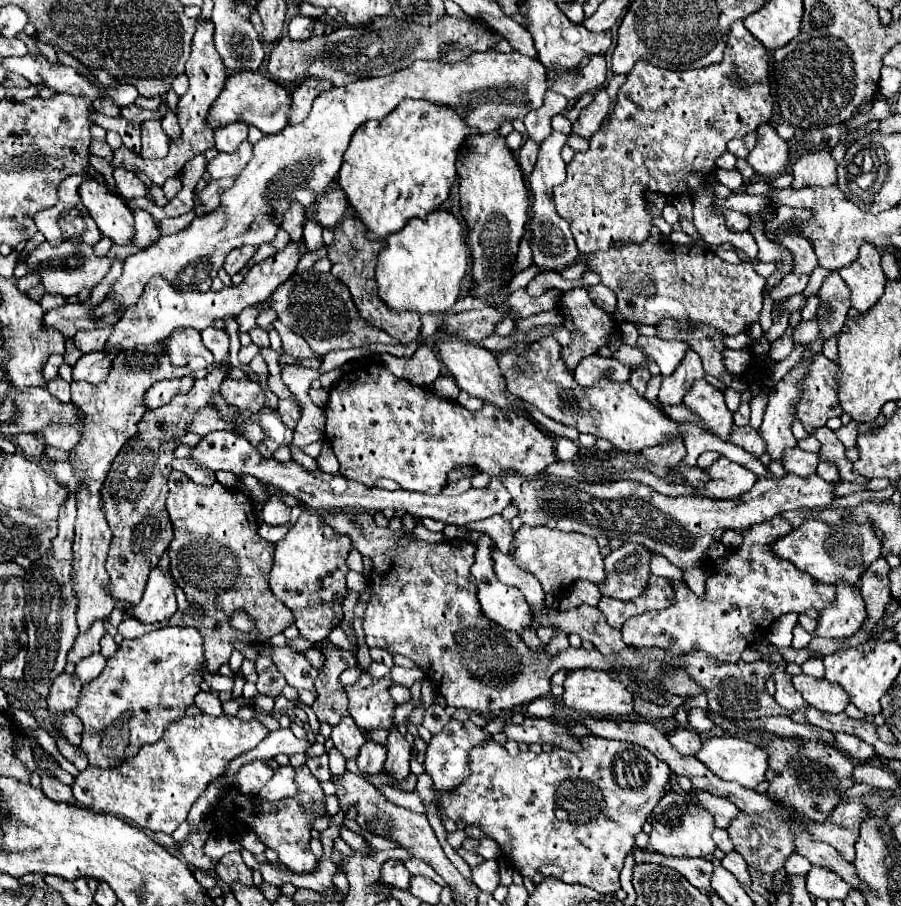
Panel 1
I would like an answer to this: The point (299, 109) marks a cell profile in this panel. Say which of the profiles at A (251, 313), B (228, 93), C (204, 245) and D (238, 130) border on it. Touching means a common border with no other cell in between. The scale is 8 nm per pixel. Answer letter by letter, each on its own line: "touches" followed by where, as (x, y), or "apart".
A: apart
B: touches (290, 108)
C: touches (311, 106)
D: apart

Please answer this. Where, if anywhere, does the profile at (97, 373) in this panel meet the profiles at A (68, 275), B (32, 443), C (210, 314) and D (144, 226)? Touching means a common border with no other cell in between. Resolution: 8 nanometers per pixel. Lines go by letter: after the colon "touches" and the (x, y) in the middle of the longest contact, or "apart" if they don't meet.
A: apart
B: apart
C: touches (114, 345)
D: apart

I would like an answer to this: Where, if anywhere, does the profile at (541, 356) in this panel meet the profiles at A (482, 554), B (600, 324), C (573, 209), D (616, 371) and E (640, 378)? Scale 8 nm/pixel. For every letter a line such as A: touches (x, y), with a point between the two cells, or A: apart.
A: apart
B: touches (565, 360)
C: apart
D: touches (596, 380)
E: touches (635, 388)

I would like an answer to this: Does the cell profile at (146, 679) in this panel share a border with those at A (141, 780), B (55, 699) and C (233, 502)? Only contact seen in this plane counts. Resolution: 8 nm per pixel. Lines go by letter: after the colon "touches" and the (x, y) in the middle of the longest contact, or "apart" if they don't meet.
A: touches (108, 768)
B: touches (78, 697)
C: touches (179, 626)

